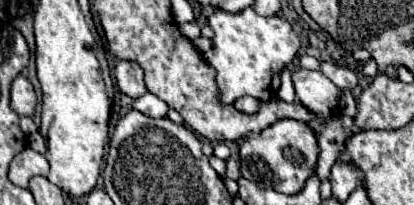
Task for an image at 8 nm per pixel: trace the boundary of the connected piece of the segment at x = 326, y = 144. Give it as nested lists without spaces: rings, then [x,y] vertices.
[[[336,117],[332,121],[328,121],[328,125],[318,125],[314,129],[320,129],[318,139],[320,139],[320,161],[318,161],[318,169],[316,175],[320,181],[330,177],[330,167],[336,163],[338,153],[344,149],[344,141],[358,133],[360,129],[354,125],[352,117]]]

